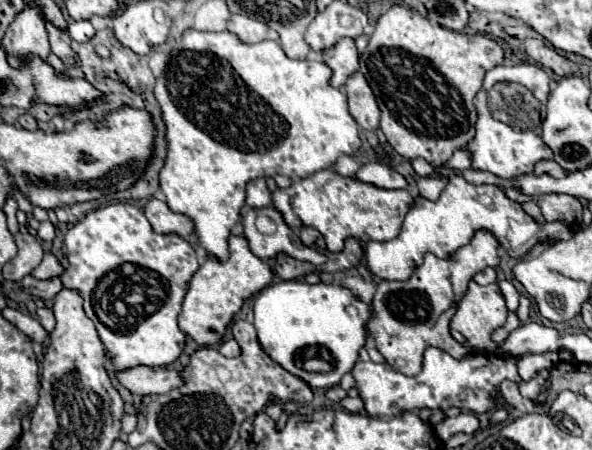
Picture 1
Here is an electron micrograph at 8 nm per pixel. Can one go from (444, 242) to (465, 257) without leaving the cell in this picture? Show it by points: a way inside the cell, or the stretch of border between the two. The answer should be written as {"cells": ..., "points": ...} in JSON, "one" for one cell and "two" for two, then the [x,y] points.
{"cells":"two","points":[[423,260],[427,253],[432,253],[434,256],[443,259],[452,257],[461,247],[470,243],[476,231]]}

